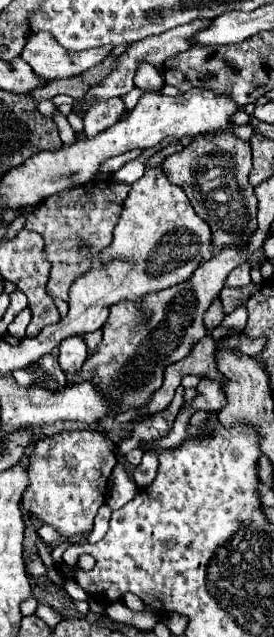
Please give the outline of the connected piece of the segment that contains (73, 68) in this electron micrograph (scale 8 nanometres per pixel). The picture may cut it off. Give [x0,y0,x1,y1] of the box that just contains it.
[20,32,112,82]

